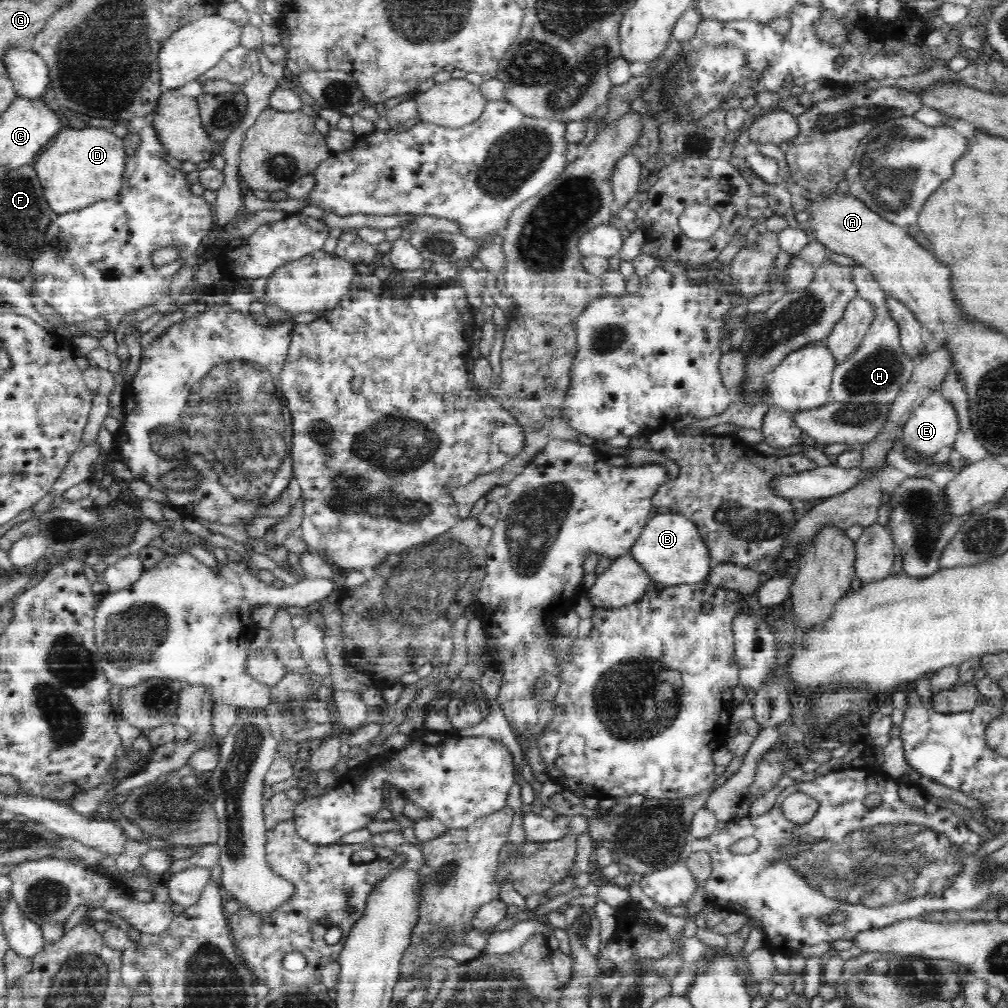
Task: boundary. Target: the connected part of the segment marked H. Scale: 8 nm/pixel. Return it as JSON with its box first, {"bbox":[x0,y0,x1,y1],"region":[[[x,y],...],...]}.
{"bbox":[830,263,916,405],"region":[[[858,263],[855,266],[852,268],[852,275],[858,295],[866,297],[871,304],[875,305],[876,316],[866,336],[860,342],[860,346],[856,348],[856,352],[844,362],[834,366],[830,399],[849,404],[880,402],[891,405],[896,400],[900,388],[909,381],[916,364],[902,348],[898,323],[890,317],[888,305],[884,301],[885,292],[875,280],[874,274],[870,269]]]}

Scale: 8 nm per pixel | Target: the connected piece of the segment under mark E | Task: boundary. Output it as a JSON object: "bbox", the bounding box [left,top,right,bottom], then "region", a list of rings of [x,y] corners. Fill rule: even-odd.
{"bbox":[900,395,959,456],"region":[[[930,395],[906,420],[903,434],[900,436],[901,446],[907,454],[921,456],[935,455],[940,448],[951,446],[959,431],[959,417],[954,405],[943,395]]]}

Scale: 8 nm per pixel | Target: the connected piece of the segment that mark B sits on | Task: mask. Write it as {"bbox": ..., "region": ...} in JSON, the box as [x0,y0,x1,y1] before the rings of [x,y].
{"bbox":[628,511,712,587],"region":[[[672,511],[650,519],[628,554],[635,558],[654,582],[660,582],[664,587],[706,580],[712,568],[711,550],[700,537],[699,527],[694,521]]]}

